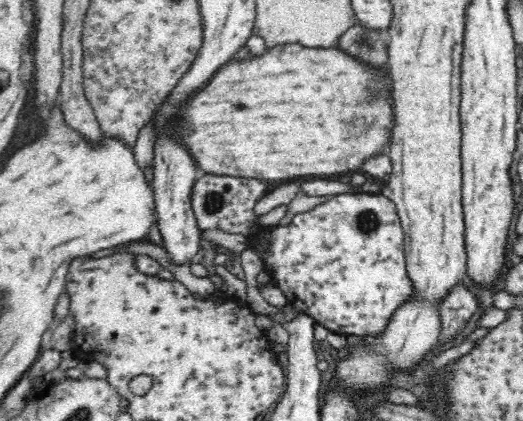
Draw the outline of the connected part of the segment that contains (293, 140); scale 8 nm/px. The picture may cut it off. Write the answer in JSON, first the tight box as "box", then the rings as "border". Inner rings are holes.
{"box":[173,43,393,181],"border":[[[281,43],[275,47],[265,47],[265,51],[260,55],[250,55],[247,59],[237,61],[235,59],[228,60],[227,64],[221,65],[213,76],[203,87],[195,89],[187,99],[179,101],[183,103],[183,107],[179,109],[177,103],[173,105],[179,119],[177,125],[177,135],[183,137],[181,143],[187,145],[191,157],[195,159],[195,167],[200,174],[219,174],[231,177],[245,177],[249,179],[258,179],[265,181],[279,181],[280,179],[293,179],[293,177],[305,177],[305,175],[341,175],[343,173],[355,173],[363,165],[363,161],[367,161],[369,157],[373,157],[375,153],[381,153],[385,149],[385,145],[389,143],[391,137],[391,127],[393,127],[393,105],[391,96],[391,78],[385,76],[385,72],[374,71],[370,67],[366,67],[360,61],[345,54],[343,50],[335,47],[331,48],[309,48],[299,43]]]}

